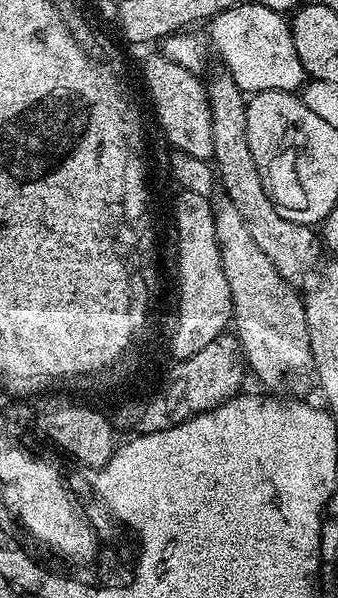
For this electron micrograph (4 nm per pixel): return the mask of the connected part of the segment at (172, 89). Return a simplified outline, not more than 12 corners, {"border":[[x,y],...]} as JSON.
{"border":[[167,55],[142,67],[175,151],[213,160],[206,83]]}

